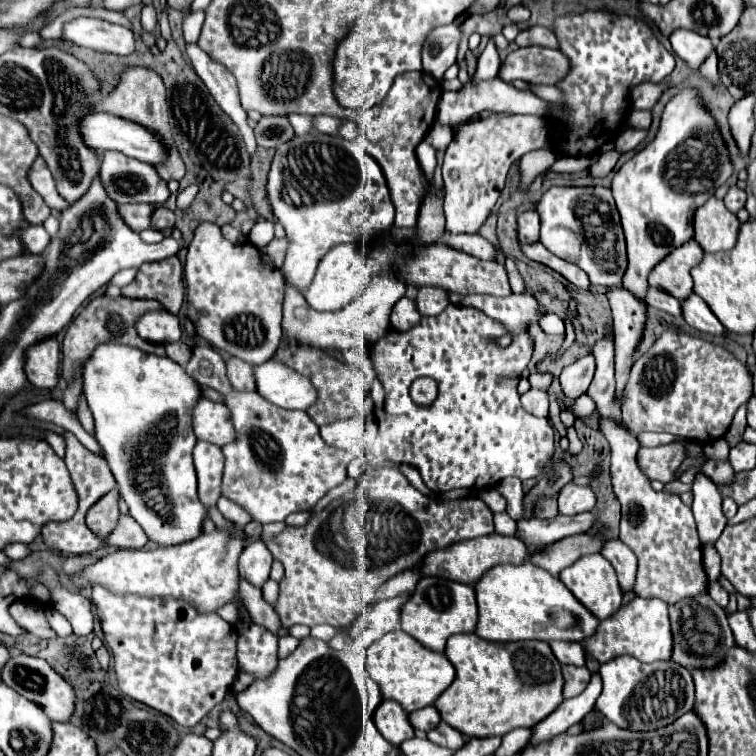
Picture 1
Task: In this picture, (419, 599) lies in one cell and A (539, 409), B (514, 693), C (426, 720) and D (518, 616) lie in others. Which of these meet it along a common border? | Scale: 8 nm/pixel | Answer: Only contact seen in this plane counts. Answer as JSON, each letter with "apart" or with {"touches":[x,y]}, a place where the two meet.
{"A":"apart","B":{"touches":[447,639]},"C":"apart","D":{"touches":[476,607]}}

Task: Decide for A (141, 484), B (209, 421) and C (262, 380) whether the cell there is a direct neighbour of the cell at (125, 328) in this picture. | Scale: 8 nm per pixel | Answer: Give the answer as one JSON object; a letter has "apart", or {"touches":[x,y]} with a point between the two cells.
{"A":{"touches":[111,342]},"B":"apart","C":"apart"}

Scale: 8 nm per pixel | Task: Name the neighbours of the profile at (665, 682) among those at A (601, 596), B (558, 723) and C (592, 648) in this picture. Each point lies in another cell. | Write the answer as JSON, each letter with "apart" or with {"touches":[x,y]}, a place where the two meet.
{"A":"apart","B":{"touches":[601,689]},"C":{"touches":[636,659]}}

